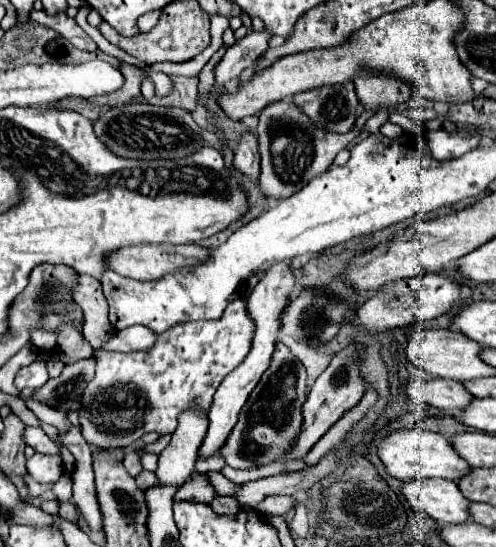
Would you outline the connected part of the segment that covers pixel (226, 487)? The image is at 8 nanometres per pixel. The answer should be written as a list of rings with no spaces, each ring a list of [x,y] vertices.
[[[208,471],[206,474],[209,482],[215,488],[217,495],[232,495],[236,490],[238,490],[239,485],[230,482],[222,475],[222,473],[218,471]]]

